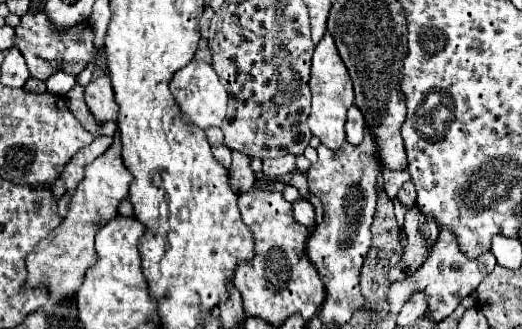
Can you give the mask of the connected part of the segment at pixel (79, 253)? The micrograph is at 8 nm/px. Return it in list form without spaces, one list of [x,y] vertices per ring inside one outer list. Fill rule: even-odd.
[[[117,131],[113,135],[113,145],[85,169],[85,177],[75,189],[69,213],[63,217],[61,225],[33,249],[35,255],[27,257],[27,285],[35,287],[47,283],[51,289],[51,301],[43,307],[47,313],[53,313],[53,307],[61,299],[71,297],[81,287],[87,269],[95,263],[95,231],[117,215],[119,203],[129,195],[131,181],[133,175],[121,159],[121,139]]]

